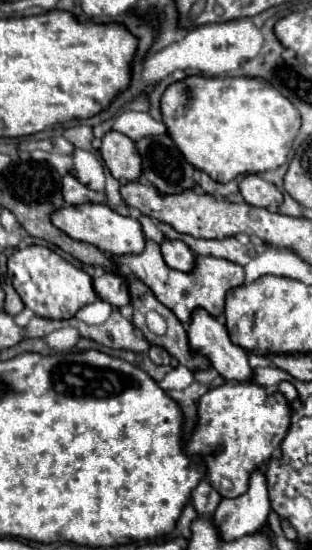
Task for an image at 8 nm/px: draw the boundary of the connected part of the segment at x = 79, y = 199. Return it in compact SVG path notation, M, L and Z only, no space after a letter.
M66 175L62 179L62 195L68 205L84 205L84 203L104 203L106 195L102 191L94 191L80 183L74 175Z

